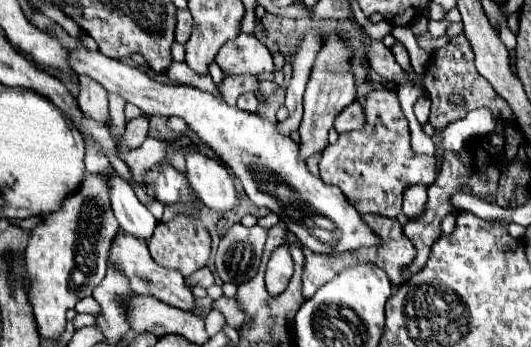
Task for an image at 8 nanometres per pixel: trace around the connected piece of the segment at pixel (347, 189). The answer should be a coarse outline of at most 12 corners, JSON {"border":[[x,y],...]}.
{"border":[[370,91],[362,131],[324,149],[320,177],[360,213],[398,217],[434,183],[396,93]]}

